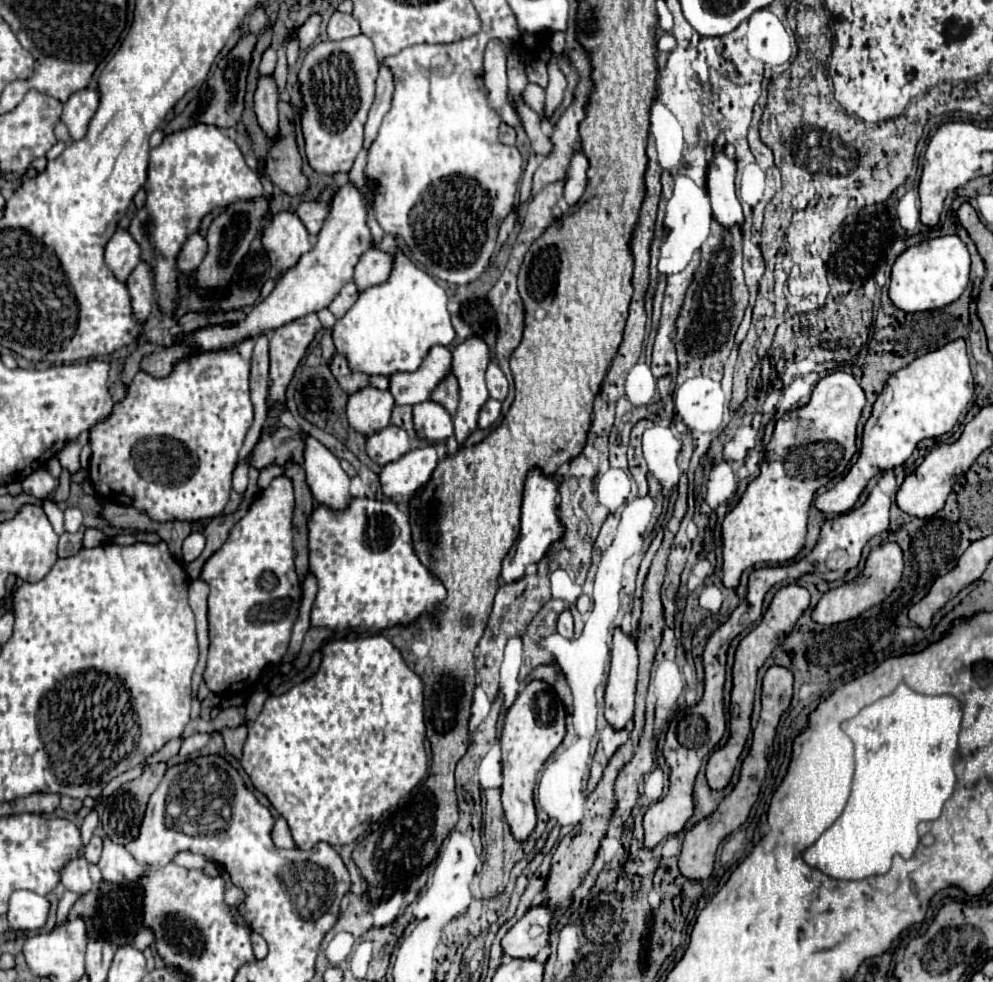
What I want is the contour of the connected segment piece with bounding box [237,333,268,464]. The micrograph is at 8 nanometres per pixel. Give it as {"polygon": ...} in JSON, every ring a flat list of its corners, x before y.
{"polygon":[[262,333,256,337,254,345,254,355,252,355,252,371,250,371,250,391,252,391,252,401,254,401,254,423,244,439,244,445,238,454,238,463,246,458,246,453,250,453,262,433,262,427,266,423,266,395,268,395,268,335]]}

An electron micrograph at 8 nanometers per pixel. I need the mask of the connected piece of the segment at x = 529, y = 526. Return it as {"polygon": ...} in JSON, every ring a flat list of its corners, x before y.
{"polygon":[[532,469,526,485,524,485,524,501,522,501,522,529,518,539,514,541,514,545,510,547,510,551,506,553,504,561,502,561,502,573,500,577,506,583,518,581,524,575,524,569,528,563,536,563,544,557,548,545,552,541,556,541,562,535,562,525,558,523,556,517,556,497,558,497,558,481,556,479,548,479,540,473,540,469]]}

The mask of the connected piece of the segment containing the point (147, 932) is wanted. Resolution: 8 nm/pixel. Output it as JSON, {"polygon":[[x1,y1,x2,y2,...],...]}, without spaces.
{"polygon":[[142,927,140,931,138,931,138,935,134,937,134,945,138,947,138,949,146,949,148,945,152,945,154,943,154,929,150,929,150,927]]}

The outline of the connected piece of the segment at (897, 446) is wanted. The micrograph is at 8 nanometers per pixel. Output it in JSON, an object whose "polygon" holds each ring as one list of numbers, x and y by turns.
{"polygon":[[956,339,936,351,916,357,910,365,892,373,884,383,882,393,874,401,872,415,864,425,858,461,850,467,842,481,816,497,816,509,826,515,842,515,850,511,858,495,878,473,878,469,892,469,896,465,902,465,922,439,948,433,972,399,972,393,974,381,964,339]]}

